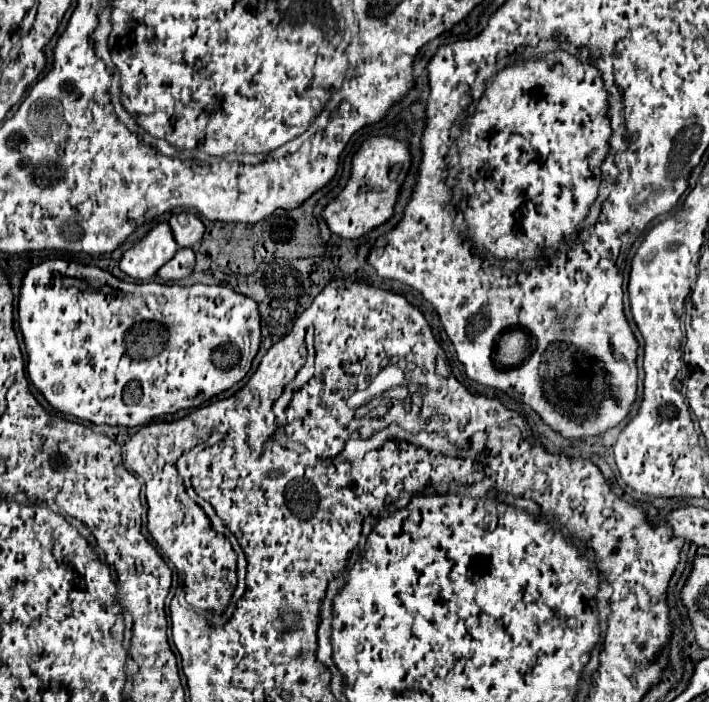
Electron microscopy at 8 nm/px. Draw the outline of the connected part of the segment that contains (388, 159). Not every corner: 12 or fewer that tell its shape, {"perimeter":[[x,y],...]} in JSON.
{"perimeter":[[363,140],[347,186],[321,212],[359,238],[389,220],[407,168],[405,142]]}

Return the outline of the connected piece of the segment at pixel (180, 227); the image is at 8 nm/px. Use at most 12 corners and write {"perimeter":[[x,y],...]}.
{"perimeter":[[193,212],[173,214],[169,226],[179,248],[201,242],[203,222]]}

